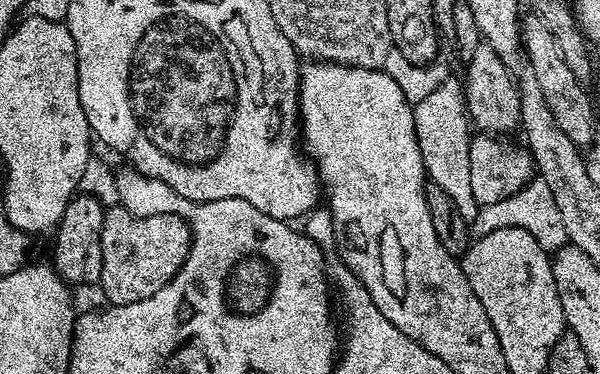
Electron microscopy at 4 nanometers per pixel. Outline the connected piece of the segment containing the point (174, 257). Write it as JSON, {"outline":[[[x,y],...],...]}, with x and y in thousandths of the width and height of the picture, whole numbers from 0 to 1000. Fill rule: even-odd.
{"outline":[[[198,543],[180,551],[172,586],[172,725],[165,754],[165,773],[175,781],[173,802],[183,816],[210,816],[232,810],[232,799],[245,799],[258,789],[258,778],[272,778],[312,693],[317,631],[315,596],[298,575],[227,580]]]}

